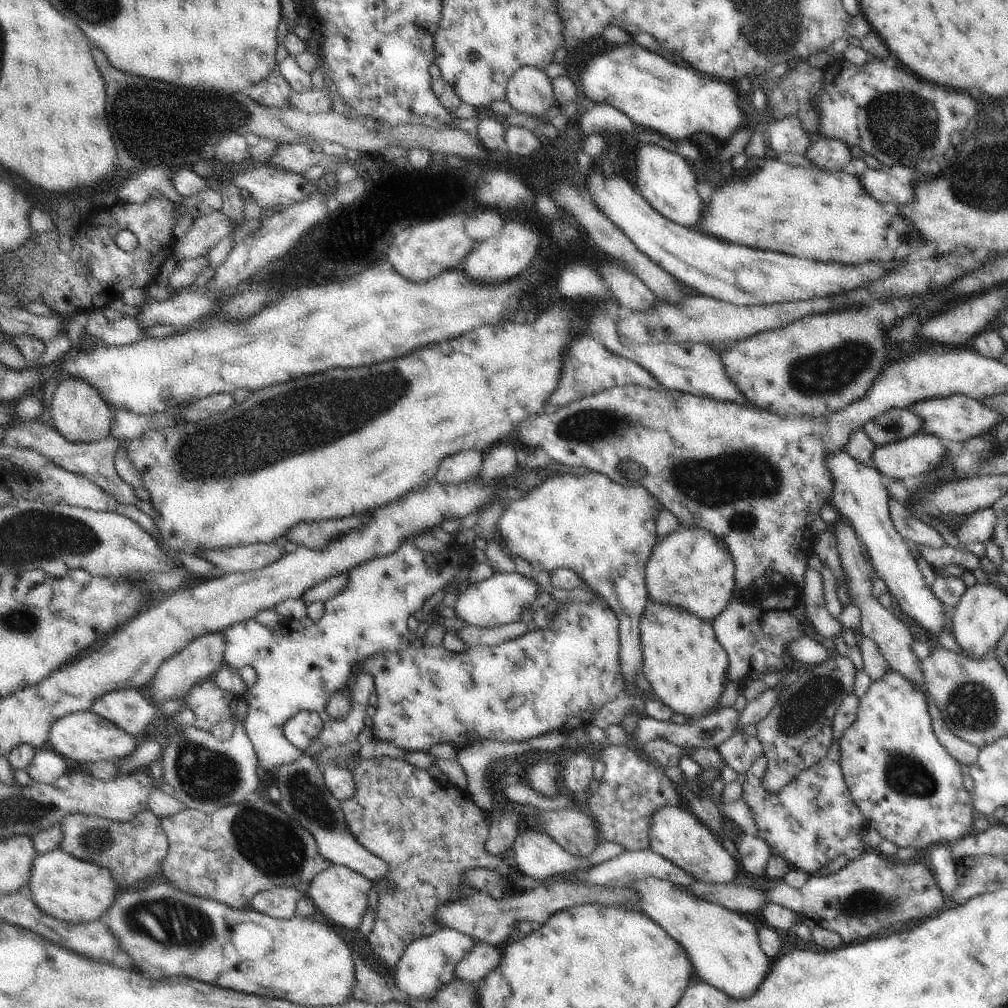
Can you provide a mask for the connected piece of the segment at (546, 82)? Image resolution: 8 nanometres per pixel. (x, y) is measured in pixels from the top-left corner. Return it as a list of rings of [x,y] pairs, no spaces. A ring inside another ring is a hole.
[[[523,66],[510,78],[505,100],[514,112],[542,118],[557,104],[552,82],[545,70]]]

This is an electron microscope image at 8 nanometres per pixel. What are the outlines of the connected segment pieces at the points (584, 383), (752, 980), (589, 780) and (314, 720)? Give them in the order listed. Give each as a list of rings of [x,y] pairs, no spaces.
[[[586,332],[576,334],[572,346],[568,346],[568,354],[564,354],[564,370],[560,376],[560,384],[554,394],[548,398],[550,404],[568,406],[573,402],[584,400],[586,397],[596,396],[601,392],[623,386],[644,386],[652,390],[662,390],[662,384],[640,364],[633,360],[612,354],[611,351],[596,338]]]
[[[642,878],[626,884],[626,888],[640,894],[635,905],[637,910],[660,924],[686,950],[694,972],[702,980],[738,1000],[756,994],[758,986],[768,976],[773,960],[760,948],[754,922],[744,918],[740,912],[696,898],[684,890],[684,885],[660,878]]]
[[[583,750],[574,754],[561,772],[563,786],[570,792],[586,792],[593,788],[592,764],[593,760]]]
[[[304,711],[296,714],[284,724],[283,733],[296,748],[307,750],[323,728],[324,723],[316,713]]]

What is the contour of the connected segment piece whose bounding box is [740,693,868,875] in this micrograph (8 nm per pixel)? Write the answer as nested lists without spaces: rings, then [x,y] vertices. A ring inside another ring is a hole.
[[[850,693],[842,700],[833,718],[833,739],[828,752],[816,764],[788,780],[788,784],[776,794],[770,794],[762,784],[767,767],[766,755],[760,756],[745,772],[747,780],[740,800],[752,810],[754,824],[758,827],[757,837],[768,843],[772,856],[785,858],[792,868],[809,875],[828,866],[840,855],[846,856],[849,861],[856,860],[867,849],[860,834],[868,828],[868,822],[853,801],[841,769],[840,741],[856,720],[859,699]]]

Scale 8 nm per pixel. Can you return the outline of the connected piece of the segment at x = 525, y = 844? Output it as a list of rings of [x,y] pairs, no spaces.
[[[519,829],[518,836],[512,843],[512,850],[514,850],[514,860],[516,863],[516,869],[520,870],[524,876],[530,876],[532,880],[544,880],[553,878],[556,874],[562,874],[562,872],[578,872],[578,870],[590,870],[592,866],[596,864],[602,864],[602,862],[610,860],[615,856],[624,854],[626,850],[624,846],[616,844],[616,842],[604,842],[600,843],[600,846],[587,856],[586,858],[578,858],[578,856],[572,856],[568,854],[564,848],[560,848],[554,842],[550,840],[548,834],[540,832],[540,830],[528,830]]]

